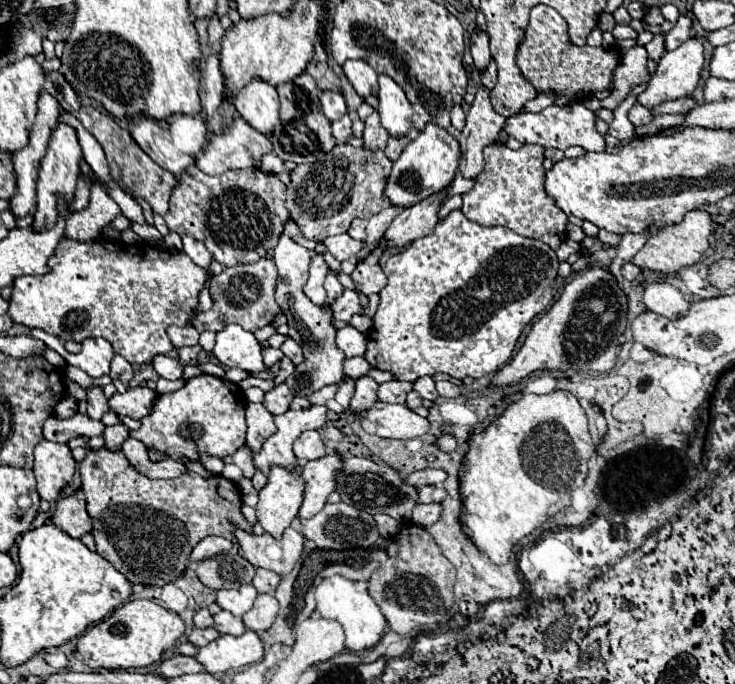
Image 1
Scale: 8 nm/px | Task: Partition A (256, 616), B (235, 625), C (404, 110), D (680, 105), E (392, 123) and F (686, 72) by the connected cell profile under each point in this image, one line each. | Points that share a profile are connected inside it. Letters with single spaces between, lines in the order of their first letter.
A
B
C E
D
F

